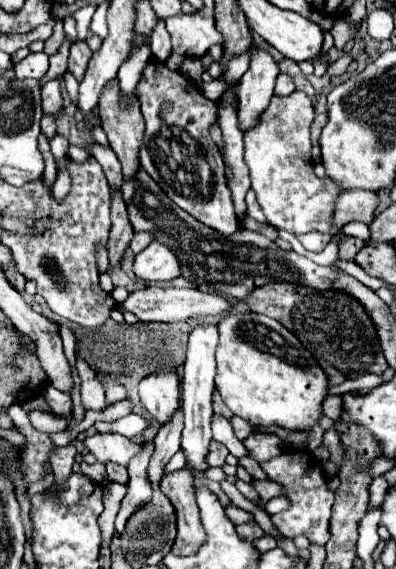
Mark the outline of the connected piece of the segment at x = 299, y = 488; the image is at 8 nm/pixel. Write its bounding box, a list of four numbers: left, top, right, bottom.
[260,446,334,546]

